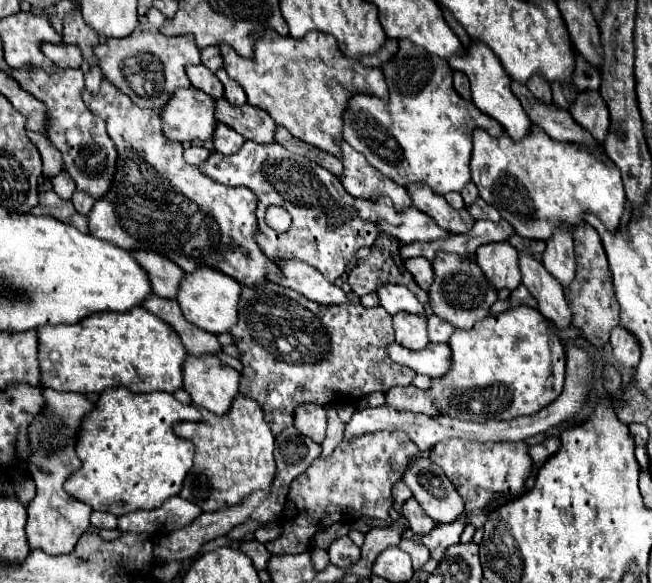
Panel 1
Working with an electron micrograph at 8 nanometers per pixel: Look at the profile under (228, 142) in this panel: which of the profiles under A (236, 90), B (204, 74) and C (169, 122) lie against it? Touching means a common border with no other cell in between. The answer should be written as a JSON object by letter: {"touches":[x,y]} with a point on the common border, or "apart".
{"A":"apart","B":"apart","C":{"touches":[213,130]}}

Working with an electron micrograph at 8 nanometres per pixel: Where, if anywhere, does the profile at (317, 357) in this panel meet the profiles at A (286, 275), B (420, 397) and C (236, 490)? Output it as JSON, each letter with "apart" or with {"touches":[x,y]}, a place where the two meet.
{"A":{"touches":[306,296]},"B":{"touches":[398,385]},"C":{"touches":[262,411]}}

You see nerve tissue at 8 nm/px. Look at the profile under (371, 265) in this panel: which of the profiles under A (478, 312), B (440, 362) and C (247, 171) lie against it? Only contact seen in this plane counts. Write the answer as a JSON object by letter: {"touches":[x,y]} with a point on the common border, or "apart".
{"A":{"touches":[429,299]},"B":"apart","C":{"touches":[388,236]}}

